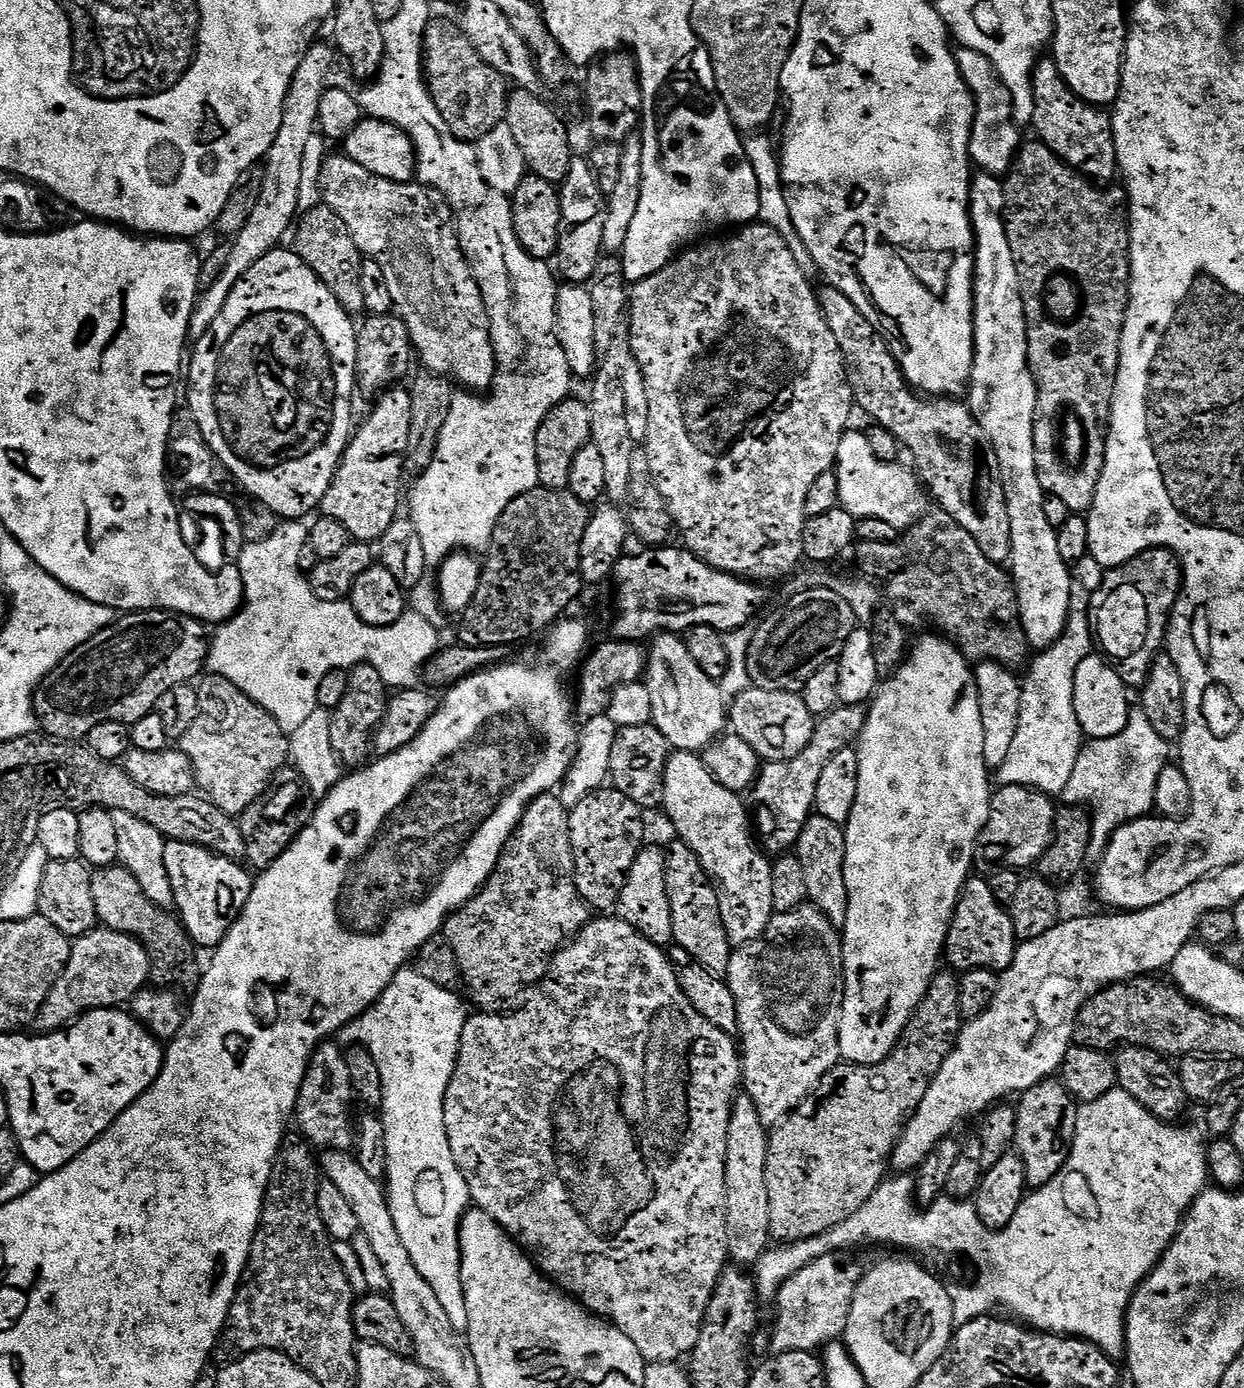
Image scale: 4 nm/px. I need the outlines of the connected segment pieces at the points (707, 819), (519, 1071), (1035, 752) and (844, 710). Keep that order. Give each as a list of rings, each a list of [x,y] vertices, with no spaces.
[[[673,751],[664,775],[663,811],[668,811],[679,839],[694,850],[719,898],[719,912],[734,948],[756,941],[775,915],[773,863],[756,845],[748,812],[737,793],[726,790],[706,770],[695,752]]]
[[[613,918],[613,920],[589,919],[586,927],[576,933],[571,943],[561,947],[560,951],[552,957],[548,975],[527,993],[526,999],[523,1001],[524,1008],[517,1007],[515,1009],[517,1012],[513,1016],[508,1016],[509,1014],[475,1014],[476,1016],[469,1015],[465,1019],[456,1069],[453,1072],[452,1081],[449,1082],[444,1100],[445,1126],[448,1131],[450,1151],[454,1156],[454,1162],[457,1163],[458,1170],[466,1180],[466,1185],[469,1186],[471,1203],[475,1207],[481,1208],[486,1214],[490,1214],[490,1218],[494,1218],[494,1222],[504,1228],[505,1232],[524,1249],[532,1263],[553,1284],[559,1286],[569,1296],[579,1300],[588,1311],[596,1313],[601,1318],[607,1318],[615,1324],[618,1330],[622,1330],[622,1334],[626,1334],[626,1338],[630,1338],[630,1342],[634,1342],[634,1346],[643,1354],[645,1361],[654,1364],[683,1361],[694,1350],[706,1308],[710,1306],[710,1298],[718,1286],[718,1278],[729,1263],[728,1235],[726,1234],[726,1194],[728,1193],[725,1180],[726,1142],[728,1141],[728,1117],[731,1116],[736,1104],[734,1101],[736,1088],[738,1092],[742,1084],[742,1056],[738,1051],[737,1041],[729,1033],[718,1030],[709,1020],[702,1018],[702,1014],[698,1014],[698,1010],[694,1010],[694,1006],[690,1006],[686,994],[680,989],[680,983],[676,977],[677,969],[674,964],[672,968],[671,962],[664,957],[664,952],[665,949],[661,945],[643,939],[640,933],[634,930],[634,926],[630,926],[625,920],[619,918]]]
[[[1080,580],[1073,581],[1070,594],[1070,614],[1063,637],[1051,647],[1043,649],[1031,659],[1030,670],[1021,683],[1019,696],[1019,722],[1015,731],[1013,744],[1003,759],[1002,766],[996,769],[997,781],[1002,785],[1020,785],[1034,788],[1051,796],[1063,795],[1066,783],[1074,770],[1074,763],[1084,745],[1084,735],[1079,726],[1074,710],[1074,680],[1076,670],[1084,658],[1094,650],[1092,625],[1089,622],[1088,607],[1091,604],[1091,589],[1086,588]]]
[[[865,705],[837,706],[826,716],[828,736],[817,734],[812,737],[806,750],[802,750],[802,754],[789,760],[773,760],[761,767],[760,775],[750,789],[750,797],[756,803],[754,828],[765,853],[788,854],[797,847],[803,828],[814,815],[818,778],[822,778],[826,762],[830,762],[838,750],[853,747],[859,741],[867,717]]]

